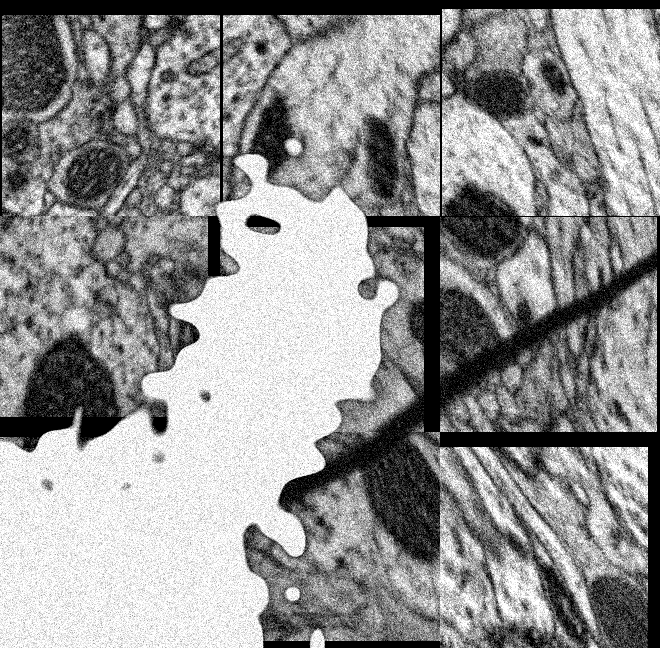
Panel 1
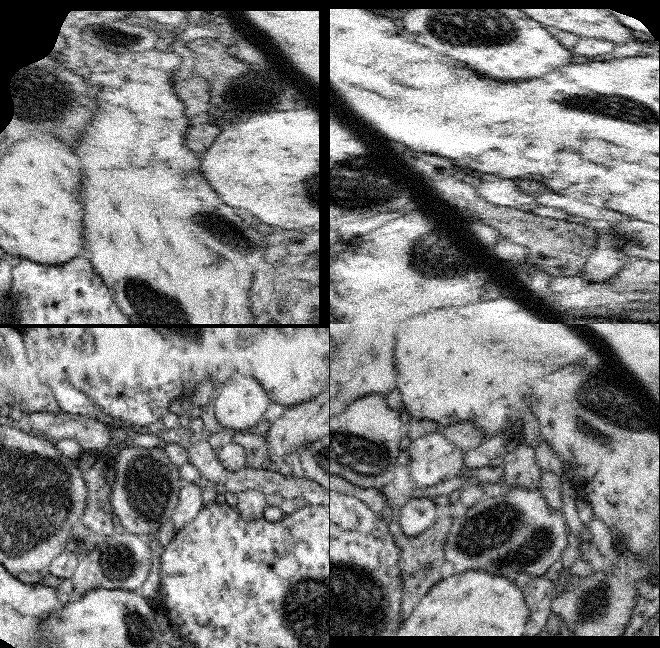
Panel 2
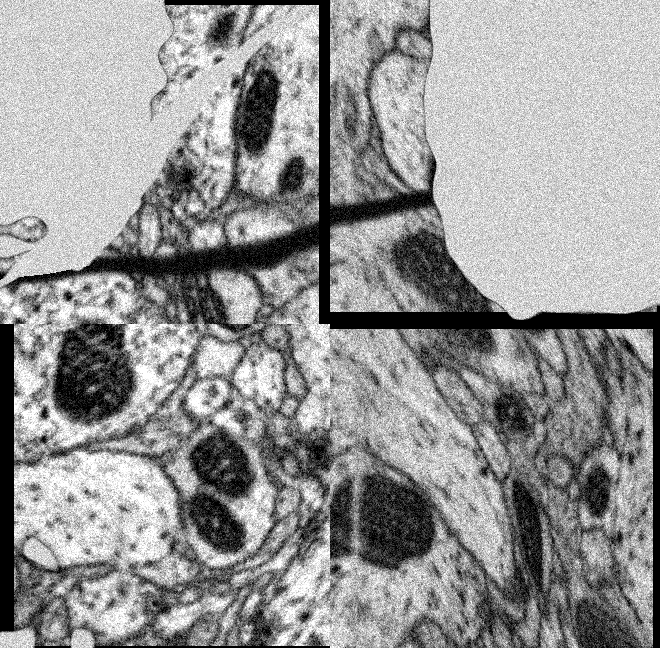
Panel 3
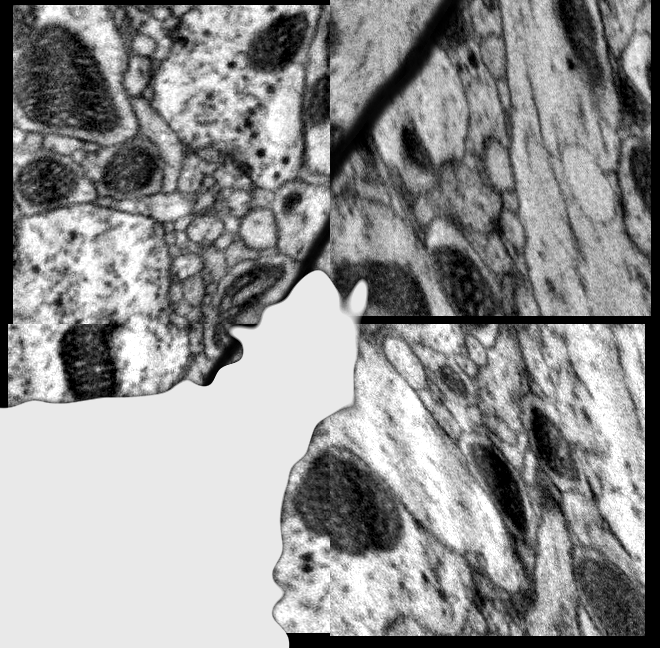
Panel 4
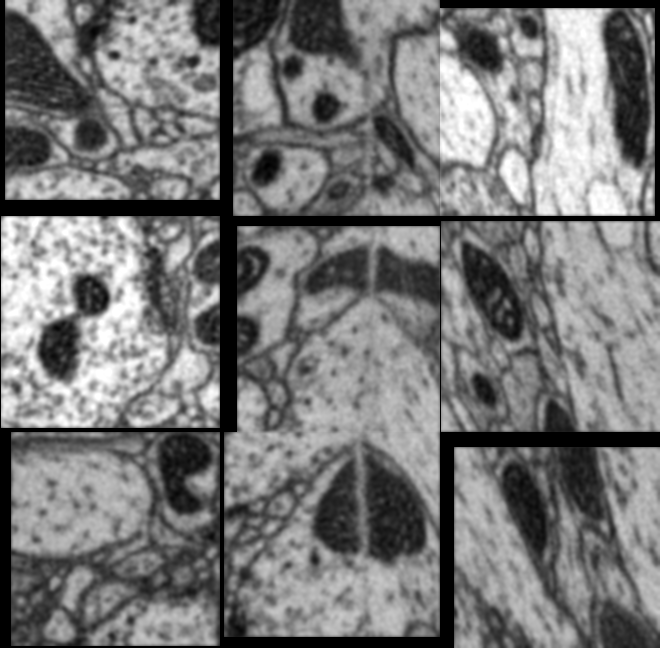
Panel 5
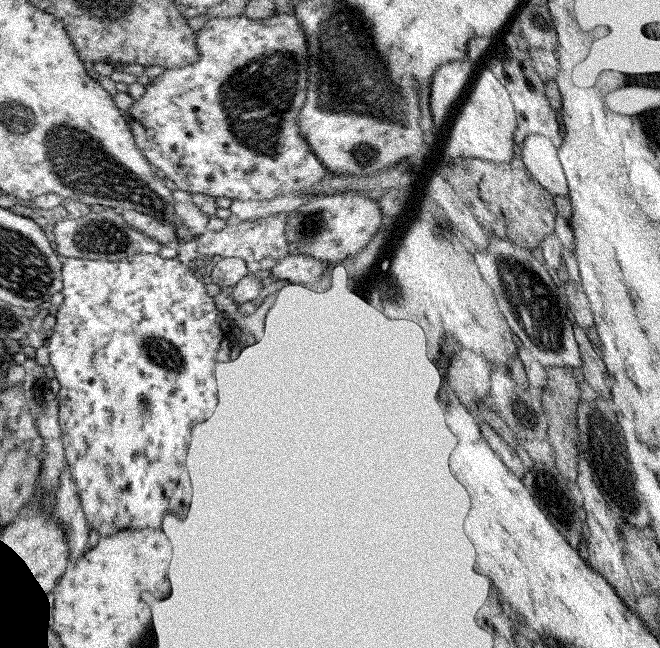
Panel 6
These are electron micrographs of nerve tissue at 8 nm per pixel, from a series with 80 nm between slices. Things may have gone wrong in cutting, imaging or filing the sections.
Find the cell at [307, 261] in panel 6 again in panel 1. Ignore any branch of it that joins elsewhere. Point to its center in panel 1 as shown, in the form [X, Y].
[202, 202]

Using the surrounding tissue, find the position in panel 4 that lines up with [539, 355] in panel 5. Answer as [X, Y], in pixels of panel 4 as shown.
[508, 342]

